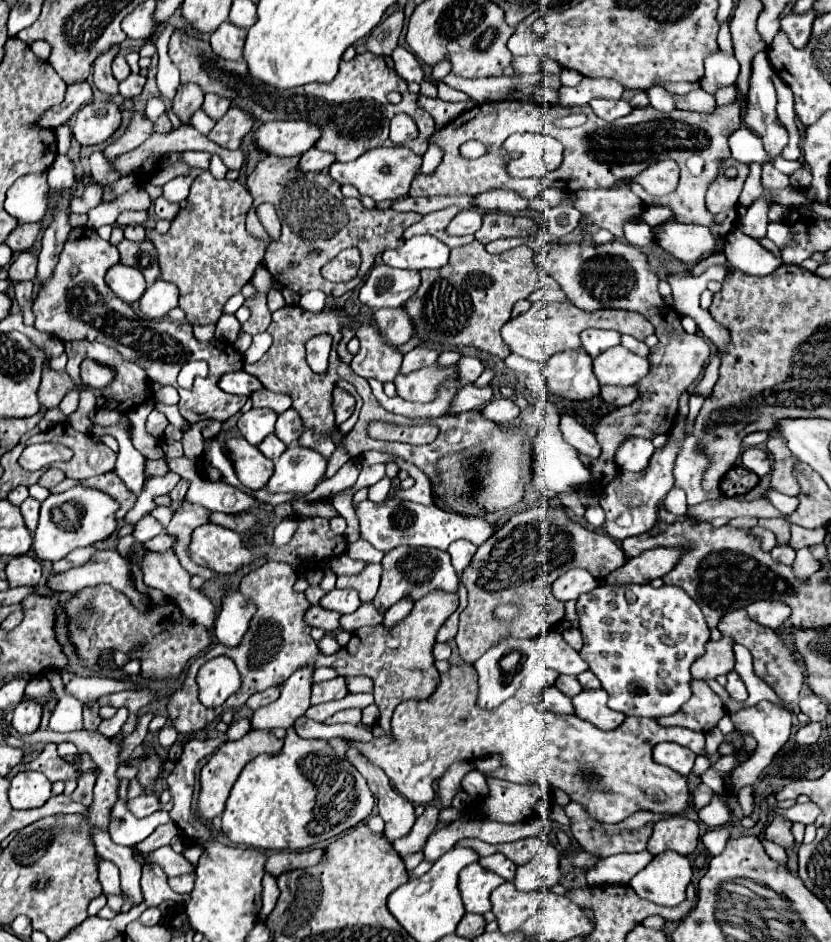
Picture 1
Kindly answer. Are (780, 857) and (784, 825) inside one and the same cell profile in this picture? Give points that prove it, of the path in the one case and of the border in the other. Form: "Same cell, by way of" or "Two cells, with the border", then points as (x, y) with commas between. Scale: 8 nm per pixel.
Two cells, with the border (762, 839), (768, 840), (769, 842), (773, 842), (773, 844), (777, 843), (779, 846), (782, 846), (784, 849), (786, 849)

